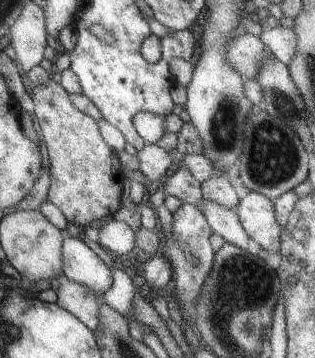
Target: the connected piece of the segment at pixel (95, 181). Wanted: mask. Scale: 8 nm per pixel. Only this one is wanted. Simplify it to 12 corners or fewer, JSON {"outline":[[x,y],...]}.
{"outline":[[33,86],[48,201],[83,227],[118,215],[122,174],[96,120]]}

